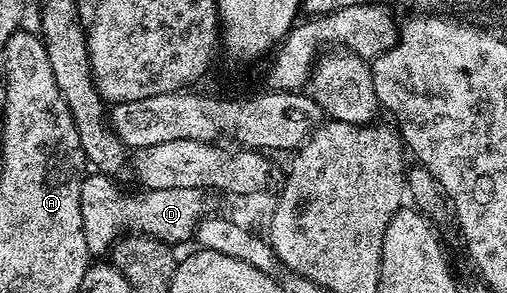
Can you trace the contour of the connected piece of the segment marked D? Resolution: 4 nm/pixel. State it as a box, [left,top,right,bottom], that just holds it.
[81,173,206,256]

